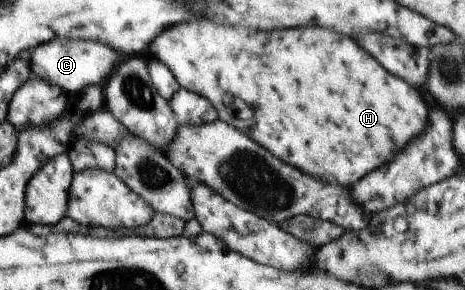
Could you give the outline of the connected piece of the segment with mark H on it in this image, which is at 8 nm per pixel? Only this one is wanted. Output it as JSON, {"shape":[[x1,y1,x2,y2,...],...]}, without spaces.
{"shape":[[205,18,192,20,192,22,180,22,180,24,174,24,174,26,166,28,162,34,158,34,152,40,152,44,148,46,146,57,165,64,180,87,198,93,200,96,205,96,216,108,221,121,235,126,240,132,250,136,254,142,258,142,260,146,270,150,274,156,278,156,282,162,286,160,286,164,296,166,300,172,306,172,308,176,314,176,314,178,322,180,323,183,338,184,338,186,351,189,360,178,364,178,364,174,368,174,370,170,374,170,374,168,382,166,386,160,390,160,394,156,394,150,404,148,406,142,410,138,418,136,418,132,422,132,422,128,426,126,428,108,426,108,426,102,420,98,420,92,416,88,412,88,410,84,406,84,402,78,392,76,388,70,384,70,370,54,366,54,348,36,342,36,342,34,336,34,328,28,318,28,318,26,314,26,314,28,292,28,292,30,274,30,274,32,260,32,260,30,252,30,252,28,240,28,240,30,244,32,244,36,236,36,236,28,232,28,232,26,214,24,214,22]]}

